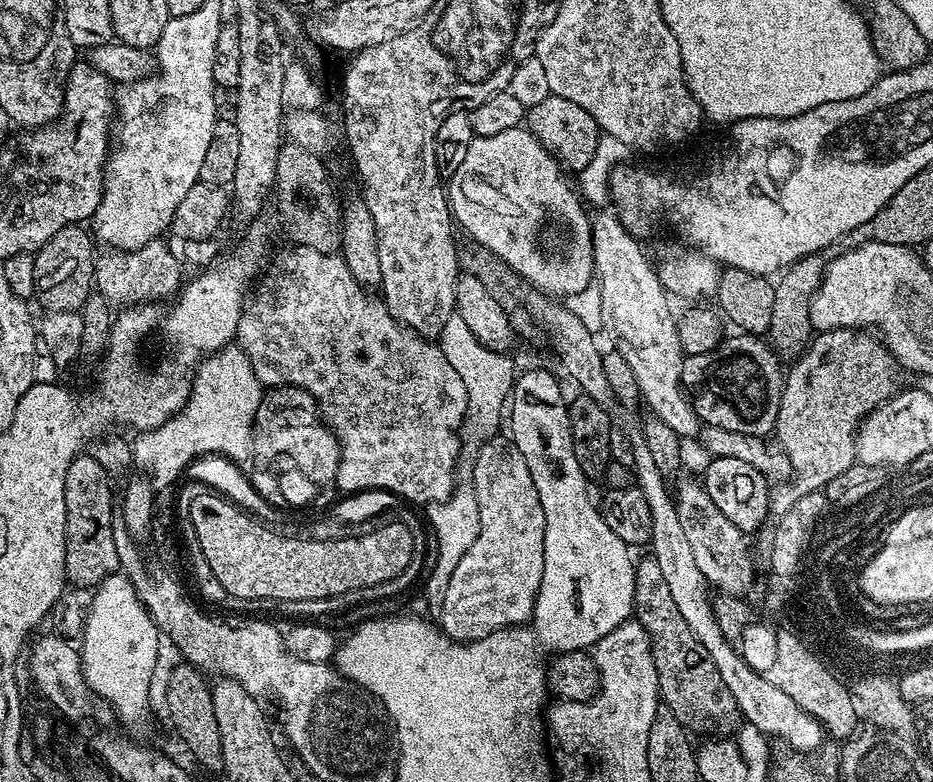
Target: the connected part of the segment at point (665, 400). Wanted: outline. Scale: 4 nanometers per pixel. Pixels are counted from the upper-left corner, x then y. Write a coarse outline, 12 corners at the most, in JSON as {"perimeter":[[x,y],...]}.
{"perimeter":[[592,217],[602,330],[643,403],[701,431],[676,314],[641,241]]}

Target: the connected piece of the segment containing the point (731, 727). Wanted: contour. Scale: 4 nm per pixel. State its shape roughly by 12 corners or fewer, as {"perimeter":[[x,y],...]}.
{"perimeter":[[658,562],[636,564],[635,619],[663,707],[732,734],[740,707],[690,634]]}

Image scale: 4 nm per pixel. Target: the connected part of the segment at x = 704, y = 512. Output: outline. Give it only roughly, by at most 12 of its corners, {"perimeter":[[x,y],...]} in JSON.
{"perimeter":[[677,479],[678,522],[713,589],[753,591],[745,533],[703,483]]}

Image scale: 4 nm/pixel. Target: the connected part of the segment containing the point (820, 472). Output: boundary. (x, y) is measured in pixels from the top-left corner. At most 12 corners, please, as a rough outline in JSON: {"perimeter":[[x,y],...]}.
{"perimeter":[[868,330],[813,335],[784,377],[776,518],[857,463],[860,423],[901,387]]}

